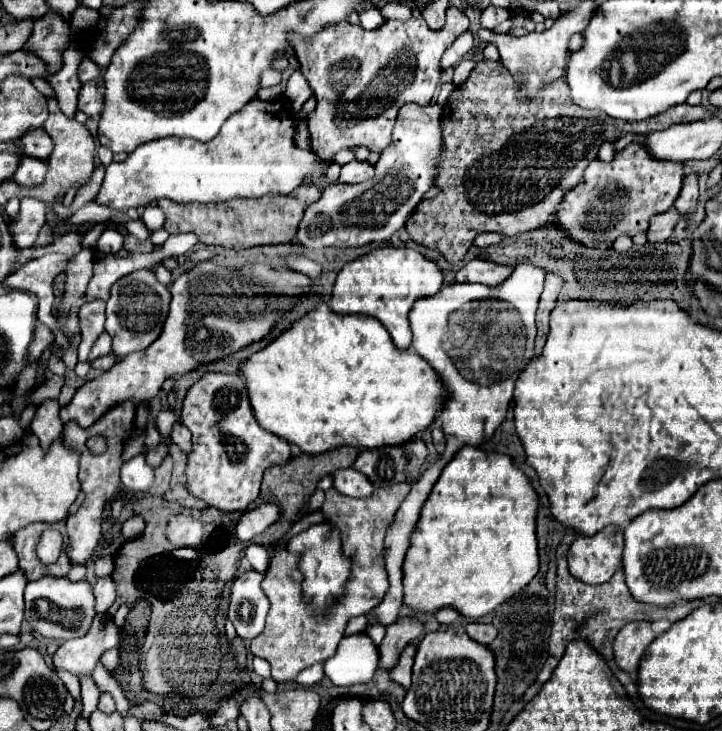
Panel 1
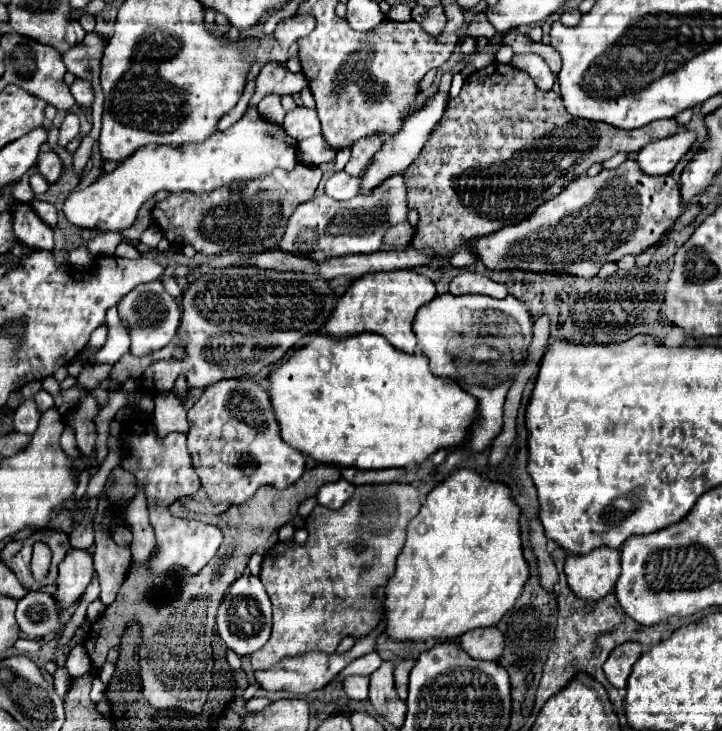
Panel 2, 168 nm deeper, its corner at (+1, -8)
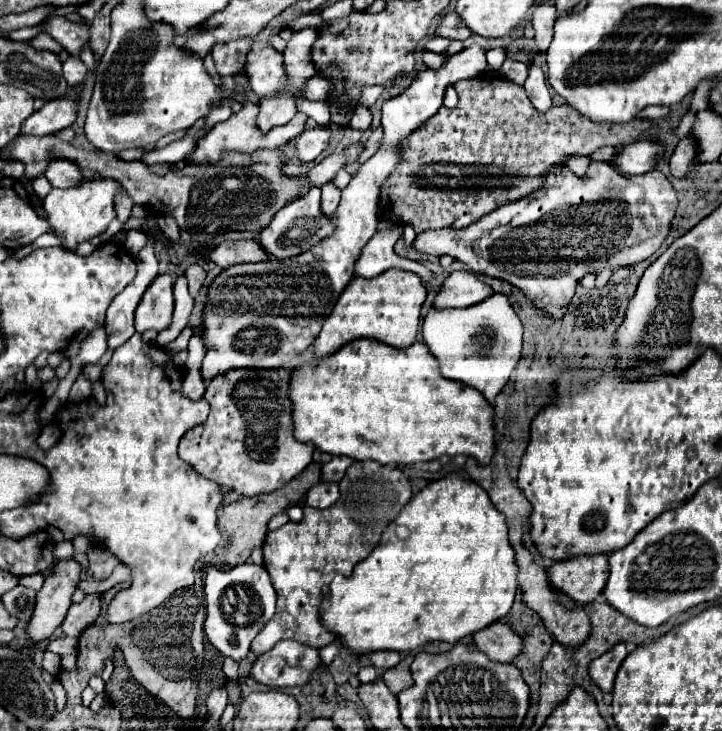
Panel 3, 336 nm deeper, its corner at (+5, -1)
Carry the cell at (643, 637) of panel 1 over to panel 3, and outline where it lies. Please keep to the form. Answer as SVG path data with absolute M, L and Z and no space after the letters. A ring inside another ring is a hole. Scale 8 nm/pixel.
M618 643L616 647L612 647L612 651L606 651L604 655L600 655L598 659L594 659L594 661L590 663L588 673L590 673L592 681L594 681L604 693L610 693L610 691L612 691L616 671L618 671L618 667L620 667L620 663L624 661L626 655L628 655L626 645L624 645L624 643Z

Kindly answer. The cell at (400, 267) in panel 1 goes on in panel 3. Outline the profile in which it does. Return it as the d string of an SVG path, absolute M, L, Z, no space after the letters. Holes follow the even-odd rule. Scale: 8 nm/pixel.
M386 269L372 279L354 277L352 283L342 291L330 317L326 319L318 339L312 345L312 355L324 359L336 353L352 339L368 337L384 345L404 349L414 343L420 329L420 309L426 301L426 287L422 279L412 271Z

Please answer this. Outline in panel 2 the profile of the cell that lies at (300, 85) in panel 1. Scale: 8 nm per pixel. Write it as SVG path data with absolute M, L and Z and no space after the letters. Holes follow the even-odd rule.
M296 106L294 110L290 110L284 118L282 128L294 138L294 140L304 140L310 136L320 134L320 120L316 118L314 110L308 110L304 106Z

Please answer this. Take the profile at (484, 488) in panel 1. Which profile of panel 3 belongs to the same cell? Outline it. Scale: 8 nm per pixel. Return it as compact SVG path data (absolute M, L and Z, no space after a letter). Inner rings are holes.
M444 477L428 483L416 493L390 527L382 533L378 547L360 561L352 575L338 573L324 591L318 607L324 627L338 637L342 647L358 655L374 651L412 651L430 641L456 643L500 617L504 617L516 595L516 563L508 543L506 517L492 505L488 493L474 481Z

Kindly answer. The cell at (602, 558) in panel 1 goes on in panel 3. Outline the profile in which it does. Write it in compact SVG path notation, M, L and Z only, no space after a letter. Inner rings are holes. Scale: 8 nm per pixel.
M594 555L592 559L566 559L564 563L554 563L546 569L548 583L554 591L566 595L572 601L572 607L584 607L584 603L592 603L604 589L606 579L608 579L610 567L608 567L608 557L606 555Z

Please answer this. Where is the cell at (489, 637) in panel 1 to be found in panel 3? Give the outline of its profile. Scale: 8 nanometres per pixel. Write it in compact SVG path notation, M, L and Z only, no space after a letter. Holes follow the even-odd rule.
M496 621L492 627L486 627L474 635L474 645L496 663L512 663L522 651L522 637L506 623Z

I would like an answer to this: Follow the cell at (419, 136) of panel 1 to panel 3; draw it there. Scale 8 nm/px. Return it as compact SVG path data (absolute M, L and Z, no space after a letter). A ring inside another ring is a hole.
M312 187L302 199L296 199L296 201L284 205L274 215L274 219L258 233L258 243L272 259L284 261L288 257L304 253L308 247L312 247L320 239L328 237L332 231L334 231L334 219L328 219L320 211L320 189Z

